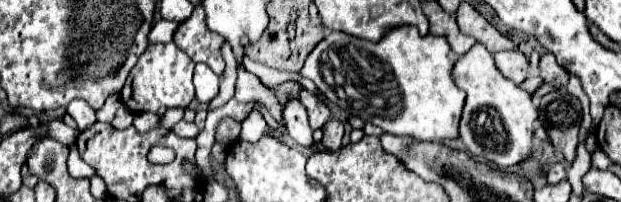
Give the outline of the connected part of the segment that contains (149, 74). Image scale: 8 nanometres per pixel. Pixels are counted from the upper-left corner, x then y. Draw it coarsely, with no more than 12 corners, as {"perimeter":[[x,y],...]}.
{"perimeter":[[151,44],[121,100],[131,112],[187,108],[193,62]]}

